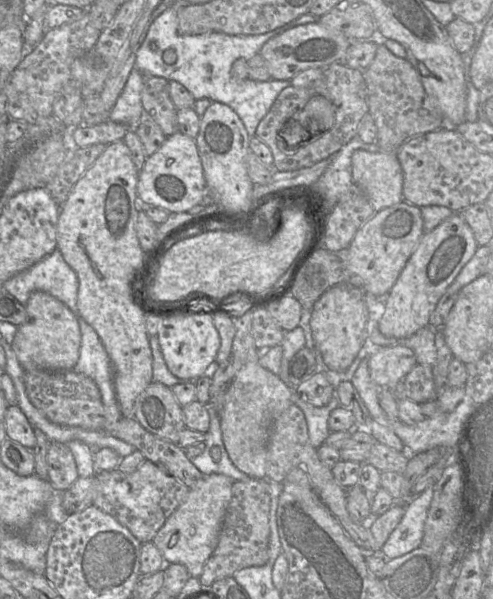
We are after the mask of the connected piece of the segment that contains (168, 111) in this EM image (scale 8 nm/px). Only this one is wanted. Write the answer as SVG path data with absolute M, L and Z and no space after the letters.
M144 75L141 103L147 115L160 126L166 137L178 132L178 109L171 100L168 80Z

